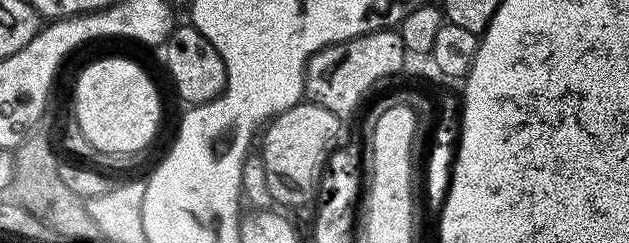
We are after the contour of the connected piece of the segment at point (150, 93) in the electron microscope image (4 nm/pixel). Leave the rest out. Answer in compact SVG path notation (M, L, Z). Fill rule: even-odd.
M124 56L96 60L76 80L75 127L97 152L144 152L160 128L160 92L140 64Z

